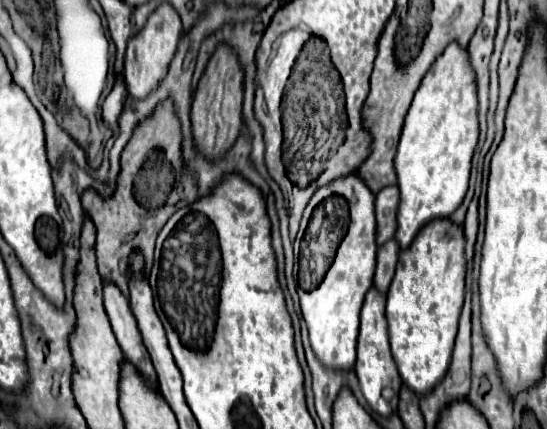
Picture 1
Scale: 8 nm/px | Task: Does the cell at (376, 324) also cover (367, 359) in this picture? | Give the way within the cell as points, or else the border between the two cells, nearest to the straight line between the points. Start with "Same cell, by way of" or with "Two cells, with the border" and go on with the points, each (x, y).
Same cell, by way of (367, 339)

